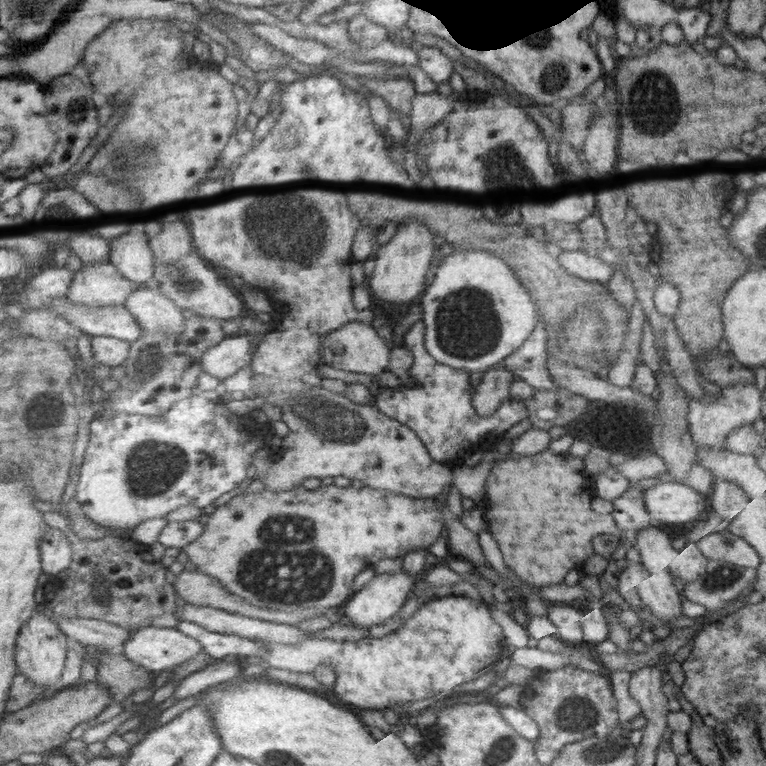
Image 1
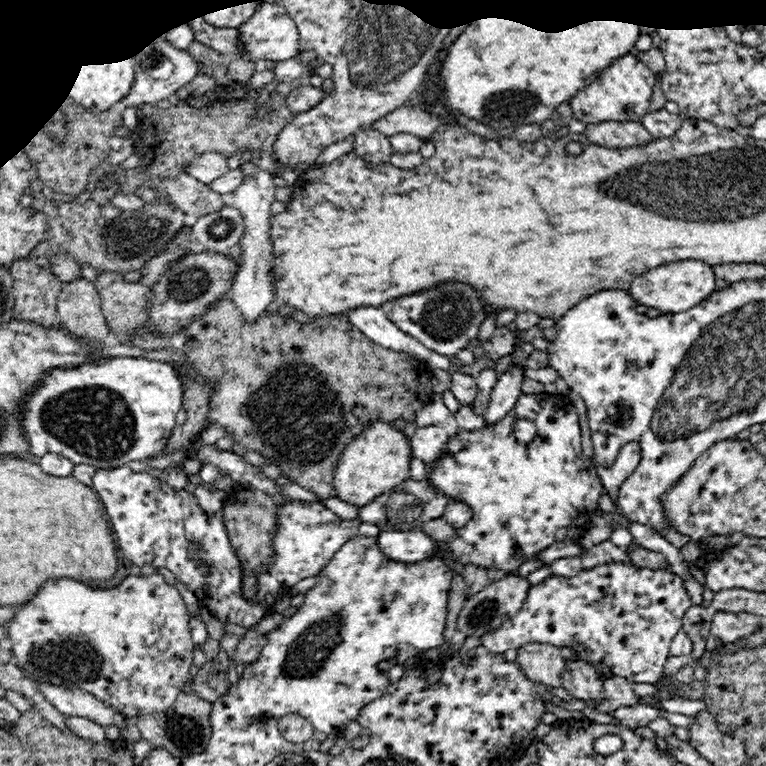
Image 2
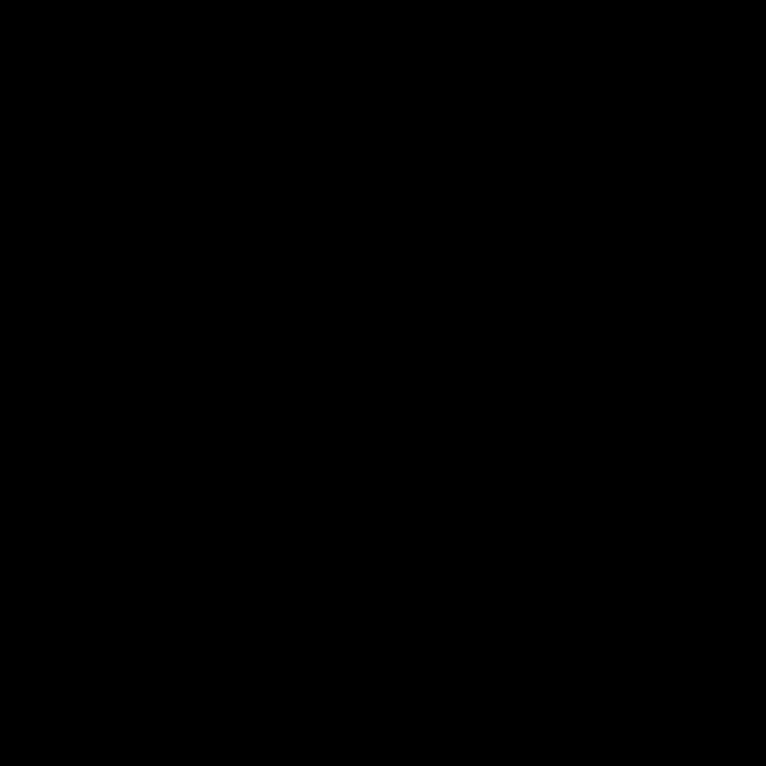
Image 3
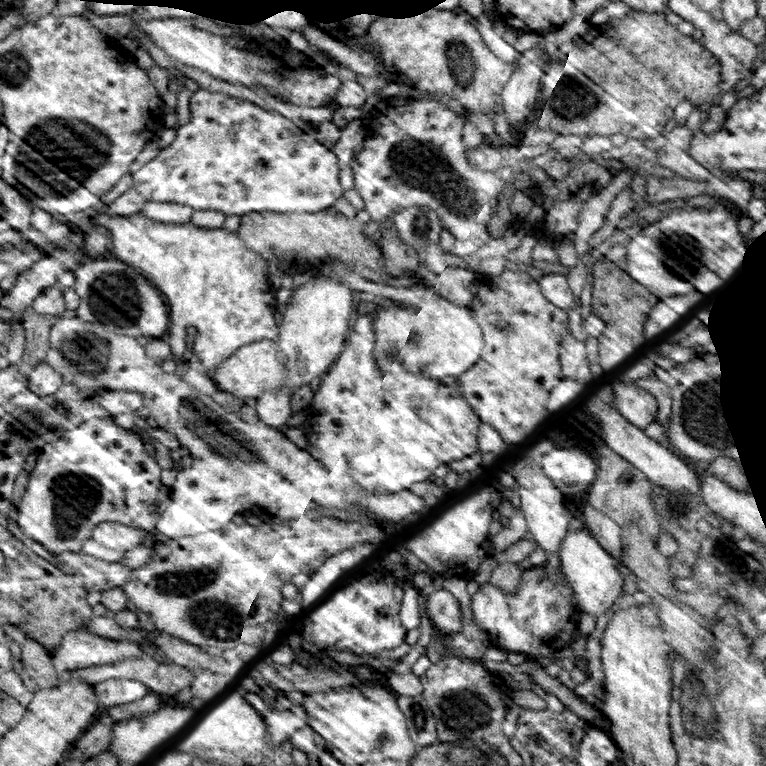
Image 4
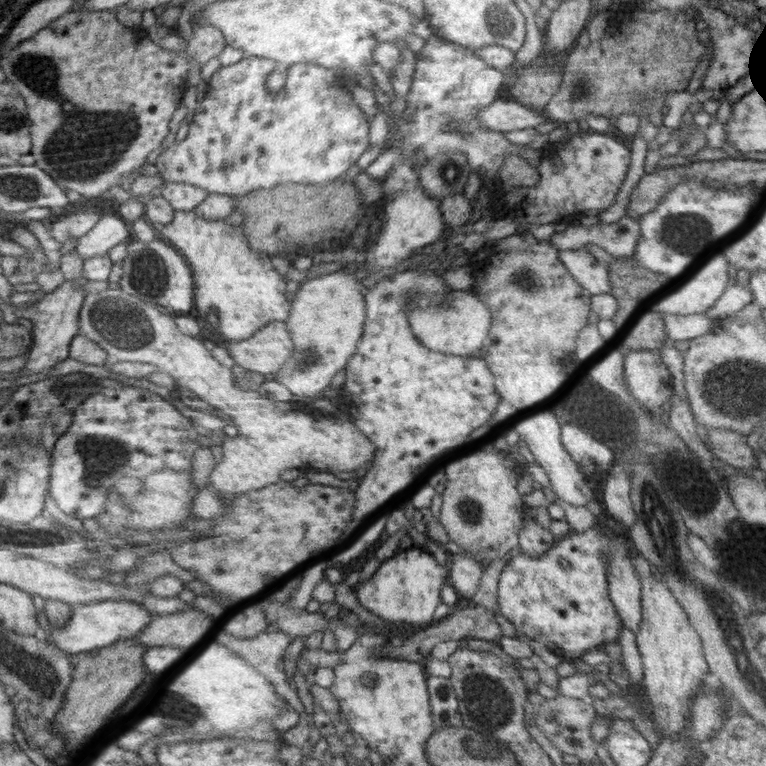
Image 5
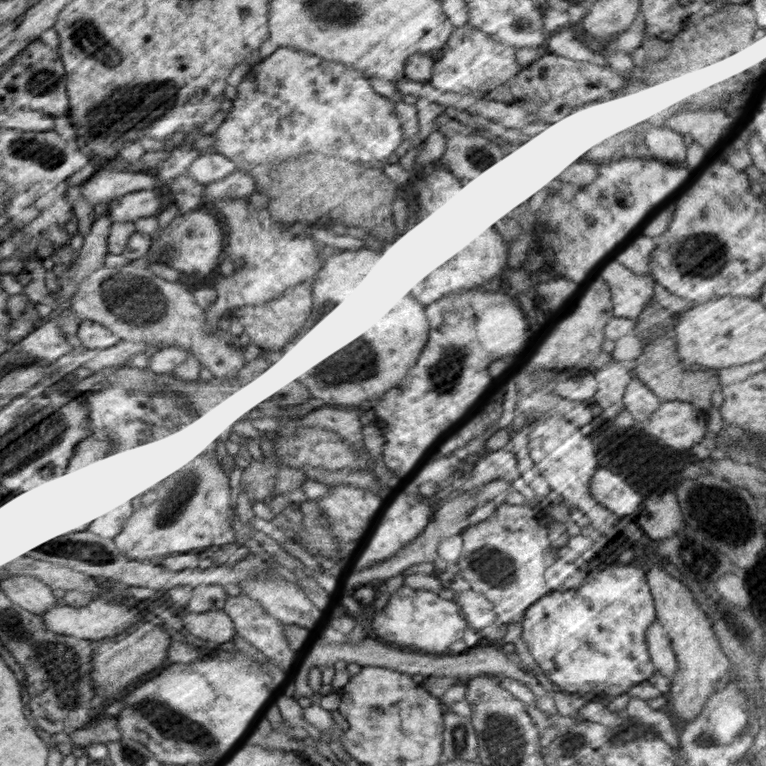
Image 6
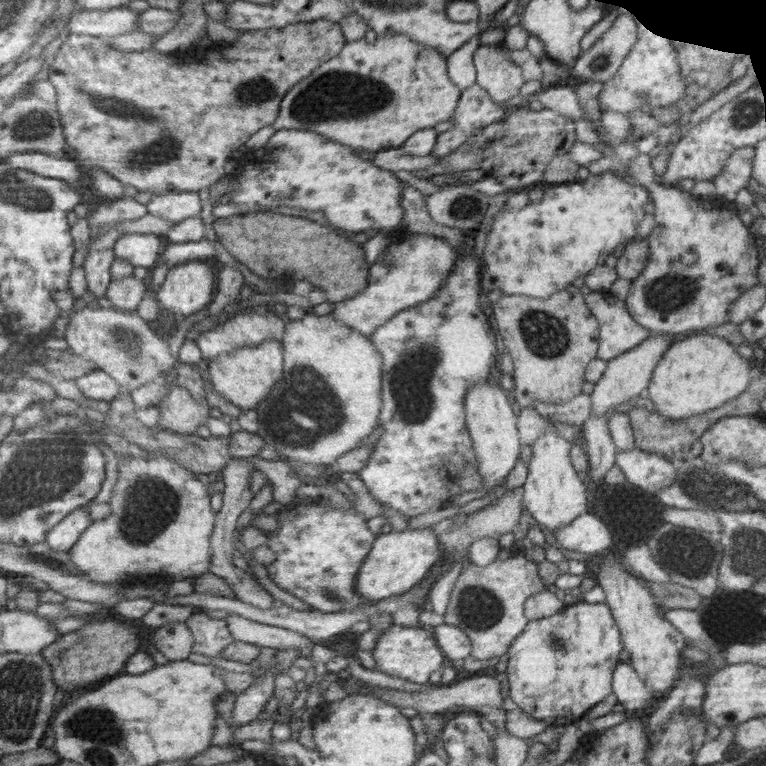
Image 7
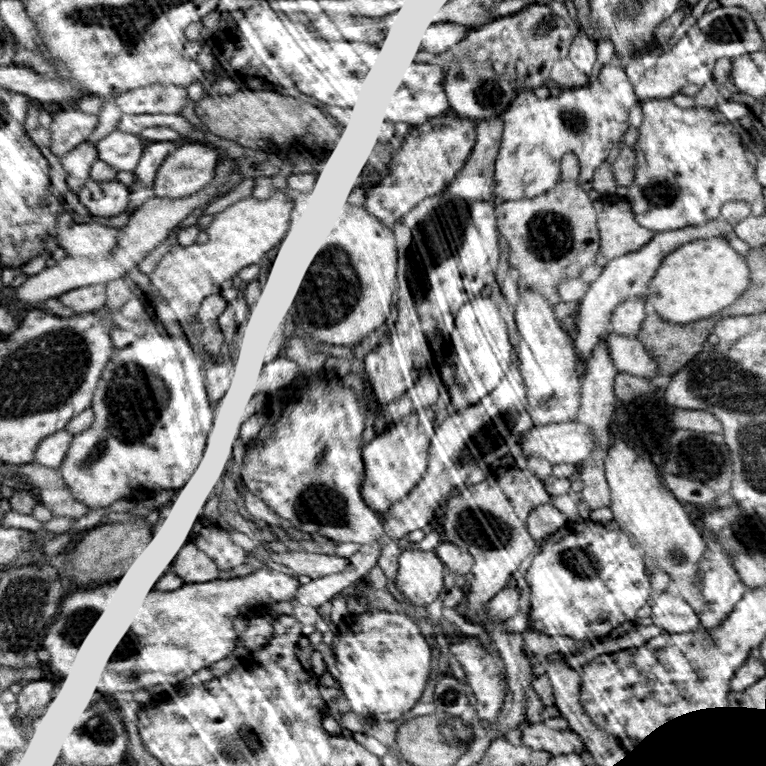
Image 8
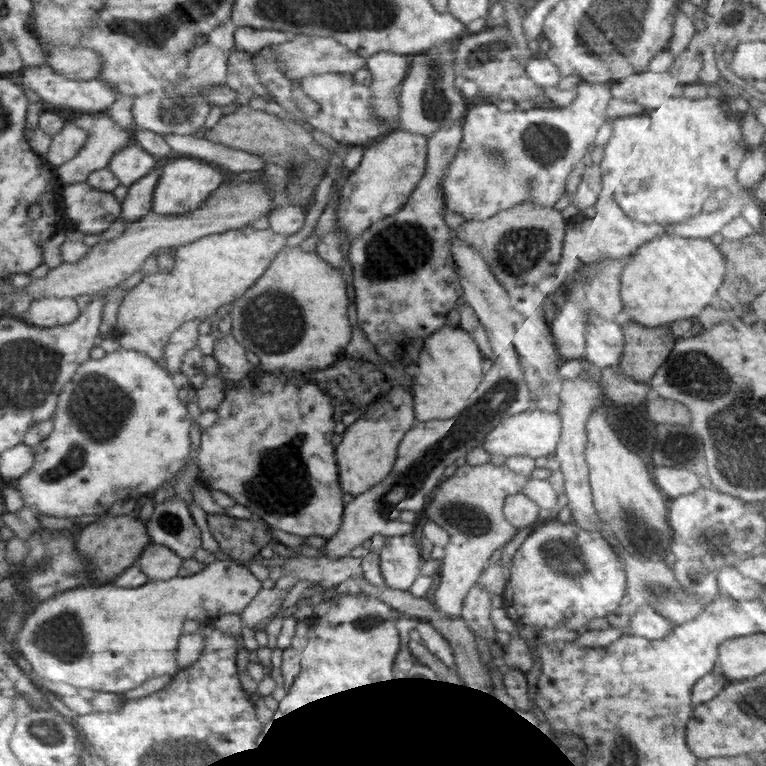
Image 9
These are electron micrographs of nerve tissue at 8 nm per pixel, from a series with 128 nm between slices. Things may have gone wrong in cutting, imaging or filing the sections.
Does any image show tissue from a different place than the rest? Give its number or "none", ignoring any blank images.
2

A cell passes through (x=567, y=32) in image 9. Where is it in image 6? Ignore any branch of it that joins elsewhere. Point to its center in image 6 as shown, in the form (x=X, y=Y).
(x=664, y=16)

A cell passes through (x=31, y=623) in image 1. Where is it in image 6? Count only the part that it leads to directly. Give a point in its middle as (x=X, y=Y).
(x=26, y=592)

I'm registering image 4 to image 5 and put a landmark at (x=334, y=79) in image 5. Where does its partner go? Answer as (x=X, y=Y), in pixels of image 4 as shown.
(x=309, y=127)

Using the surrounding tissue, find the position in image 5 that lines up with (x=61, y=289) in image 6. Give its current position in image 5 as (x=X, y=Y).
(x=55, y=312)

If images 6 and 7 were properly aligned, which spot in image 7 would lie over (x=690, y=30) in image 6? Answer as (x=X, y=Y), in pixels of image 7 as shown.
(x=670, y=71)

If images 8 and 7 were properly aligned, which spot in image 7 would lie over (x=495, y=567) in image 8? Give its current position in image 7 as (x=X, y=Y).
(x=487, y=650)

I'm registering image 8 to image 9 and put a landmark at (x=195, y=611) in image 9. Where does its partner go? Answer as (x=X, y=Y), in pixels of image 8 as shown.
(x=241, y=607)

